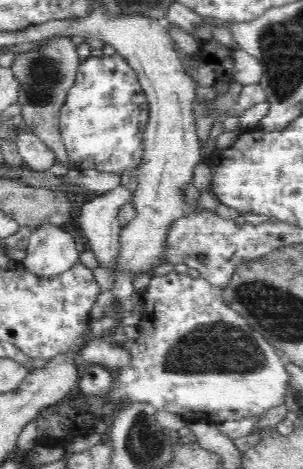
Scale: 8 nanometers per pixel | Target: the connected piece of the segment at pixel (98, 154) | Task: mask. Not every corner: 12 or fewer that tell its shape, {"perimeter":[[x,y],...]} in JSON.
{"perimeter":[[123,56],[82,61],[59,117],[73,168],[143,159],[149,104]]}

